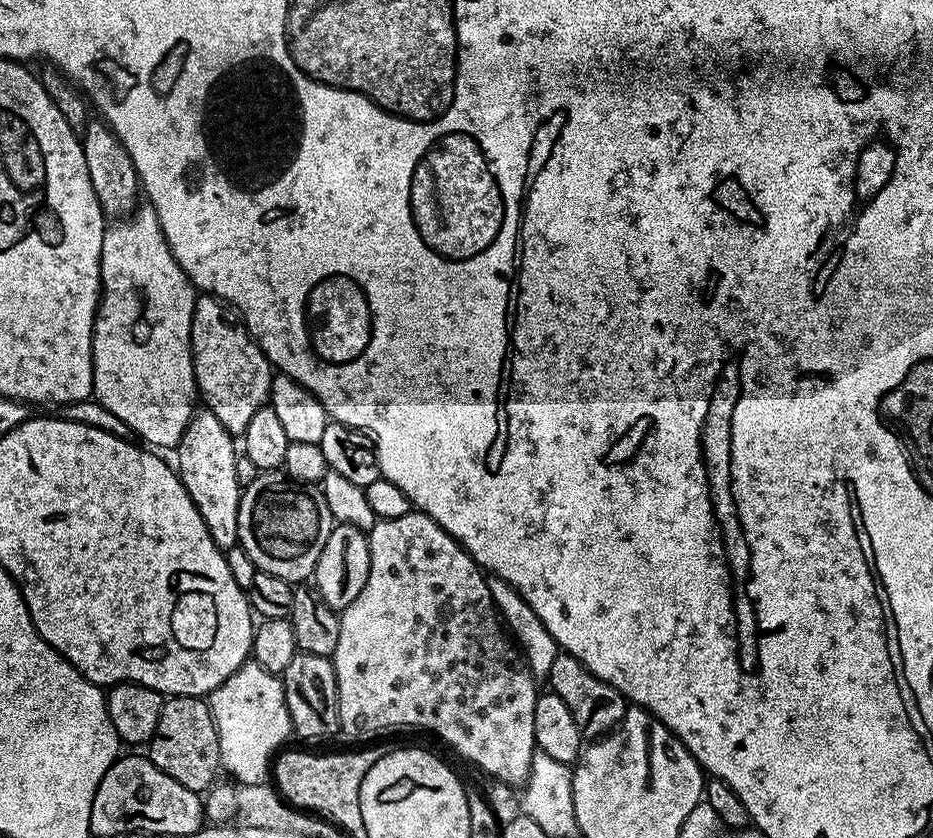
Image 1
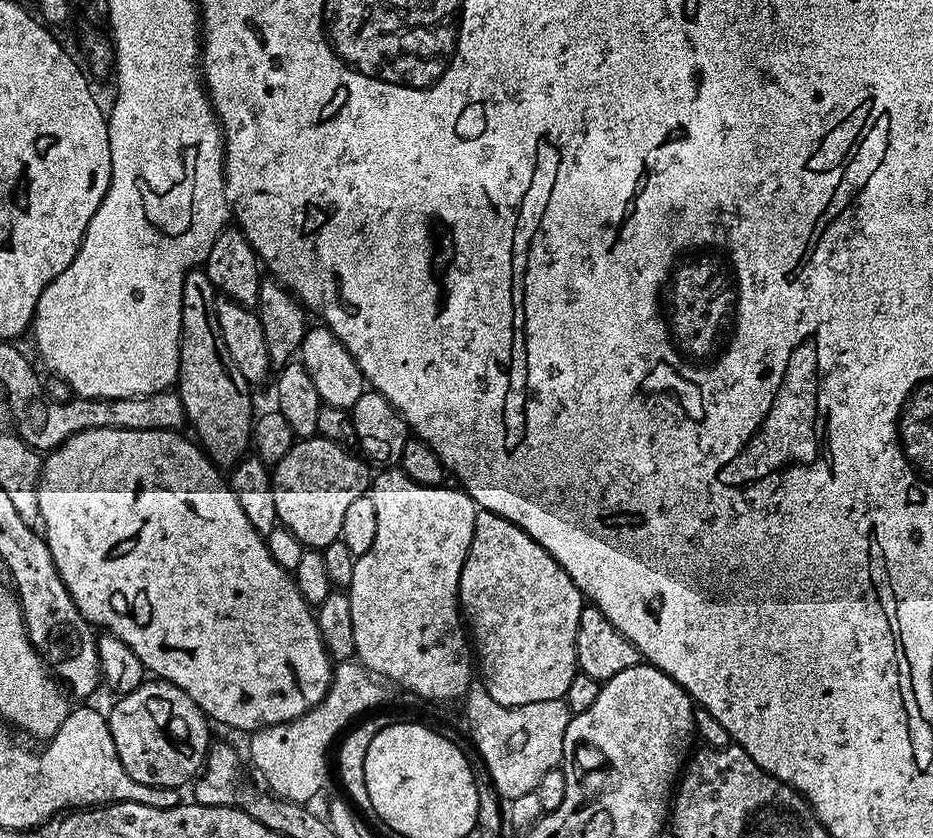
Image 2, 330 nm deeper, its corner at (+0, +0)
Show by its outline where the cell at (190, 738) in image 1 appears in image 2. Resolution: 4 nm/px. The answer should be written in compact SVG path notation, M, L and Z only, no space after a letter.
M152 678L115 702L106 715L114 750L118 750L126 774L134 782L142 782L142 786L183 789L191 785L203 769L210 747L210 721L194 698L178 690L178 686Z

